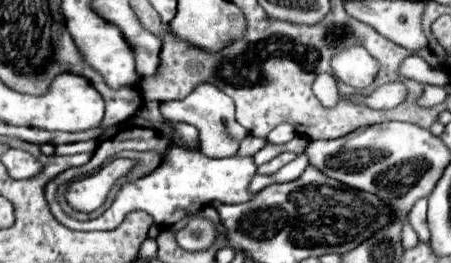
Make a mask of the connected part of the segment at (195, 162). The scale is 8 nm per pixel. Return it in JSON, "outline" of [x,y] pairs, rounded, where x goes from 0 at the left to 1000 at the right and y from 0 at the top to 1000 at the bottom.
{"outline":[[[288,510],[279,532],[266,532],[262,517],[244,525],[244,532],[226,532],[195,624],[186,624],[177,639],[155,639],[155,646],[137,654],[133,669],[124,669],[102,707],[102,760],[111,776],[111,798],[124,798],[124,715],[133,700],[155,692],[173,662],[208,654],[208,639],[226,631],[235,616],[235,601],[248,601],[253,586],[262,586],[271,570],[346,570],[359,586],[364,608],[359,608],[355,639],[341,646],[337,662],[271,707],[271,722],[253,753],[248,783],[231,814],[222,814],[213,837],[182,844],[177,875],[253,875],[279,829],[279,814],[297,806],[297,798],[328,806],[350,859],[368,867],[368,859],[386,859],[408,821],[435,814],[439,798],[448,798],[452,783],[461,783],[475,760],[488,760],[492,776],[532,776],[532,768],[550,768],[559,753],[559,730],[550,722],[550,707],[568,662],[568,624],[563,624],[559,593],[461,601],[443,570],[408,570],[408,563],[390,563],[386,548],[368,548],[368,532],[359,532],[355,510]]]}

